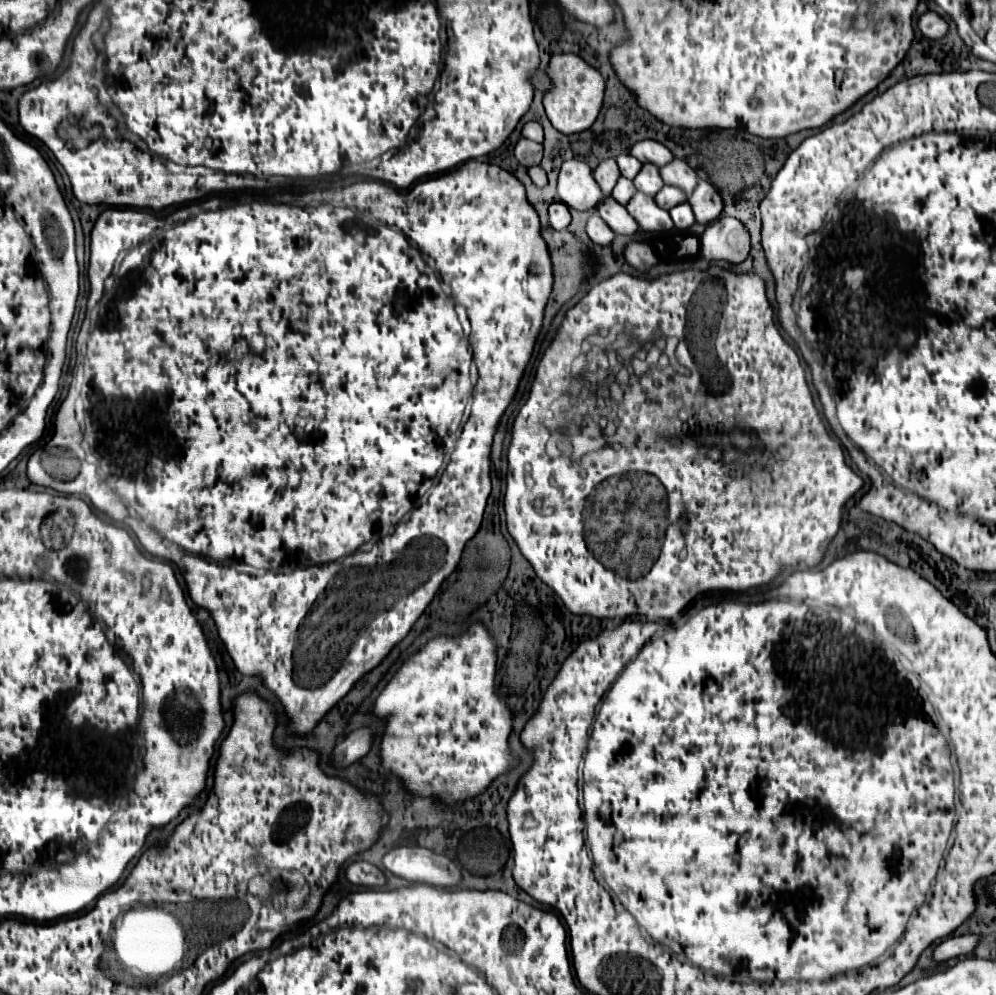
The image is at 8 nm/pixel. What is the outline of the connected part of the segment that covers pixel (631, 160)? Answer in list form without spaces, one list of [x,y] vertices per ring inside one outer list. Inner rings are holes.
[[[620,154],[620,156],[616,158],[616,162],[618,162],[618,168],[620,168],[622,176],[628,178],[628,180],[634,180],[636,174],[640,172],[640,168],[642,168],[642,162],[636,160],[636,158],[630,156],[630,154]]]

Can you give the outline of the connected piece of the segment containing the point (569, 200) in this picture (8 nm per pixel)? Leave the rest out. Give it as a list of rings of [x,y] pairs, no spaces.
[[[566,160],[562,164],[558,176],[558,196],[566,206],[576,210],[594,208],[604,200],[590,166],[582,160]]]

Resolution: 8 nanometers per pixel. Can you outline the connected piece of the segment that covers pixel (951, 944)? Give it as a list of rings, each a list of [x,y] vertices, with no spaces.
[[[978,934],[948,938],[934,950],[934,960],[948,960],[948,958],[956,958],[962,954],[970,954],[978,946],[978,942],[980,942]]]

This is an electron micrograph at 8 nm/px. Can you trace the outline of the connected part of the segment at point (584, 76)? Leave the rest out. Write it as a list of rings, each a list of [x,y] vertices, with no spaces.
[[[554,54],[548,62],[546,74],[552,82],[552,88],[542,98],[548,120],[562,134],[576,134],[588,130],[602,108],[604,78],[576,54]]]

